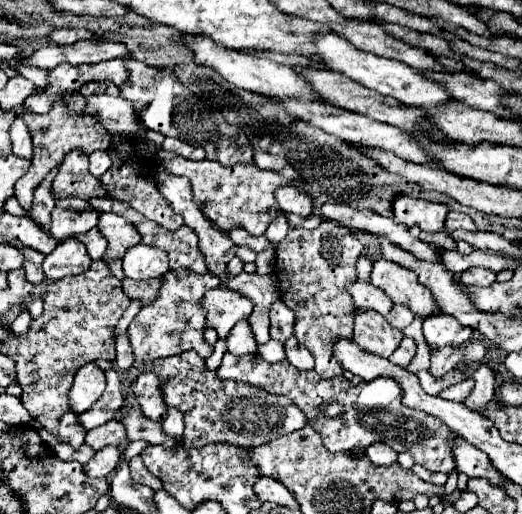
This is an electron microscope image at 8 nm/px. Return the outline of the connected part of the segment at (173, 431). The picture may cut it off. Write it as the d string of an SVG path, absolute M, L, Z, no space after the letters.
M168 409L168 417L164 419L162 429L166 429L166 433L170 433L174 437L182 437L182 425L184 425L182 413L178 409Z

